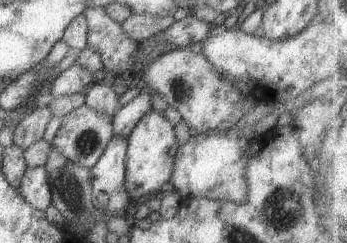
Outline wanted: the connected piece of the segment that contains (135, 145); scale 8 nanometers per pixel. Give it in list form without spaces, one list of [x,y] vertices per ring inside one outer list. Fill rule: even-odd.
[[[149,109],[135,125],[128,138],[126,152],[126,187],[132,201],[143,201],[161,192],[161,186],[174,176],[174,164],[179,148],[174,127],[164,114]]]

